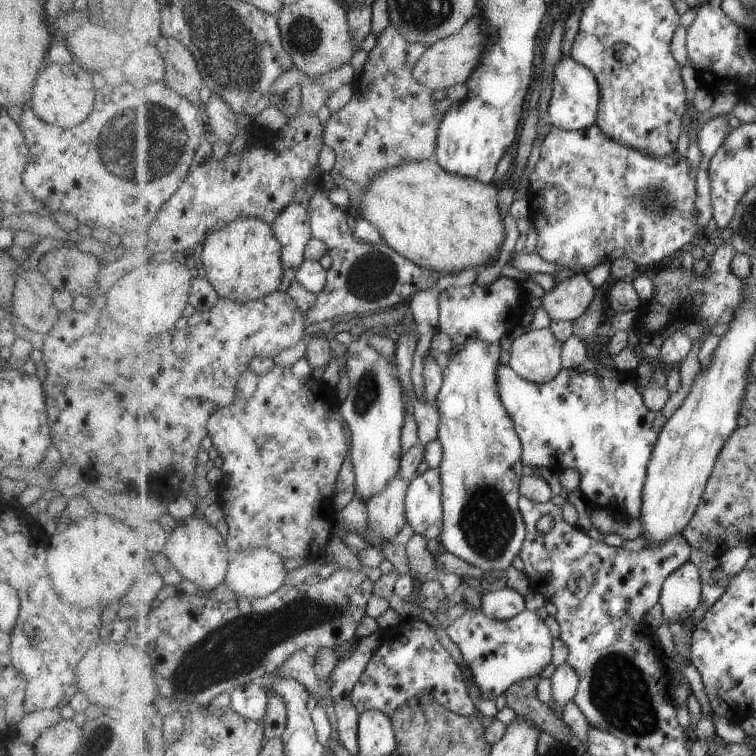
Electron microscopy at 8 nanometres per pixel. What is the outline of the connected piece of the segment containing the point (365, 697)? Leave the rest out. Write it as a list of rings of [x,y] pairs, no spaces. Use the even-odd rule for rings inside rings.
[[[425,626],[421,630],[413,630],[409,634],[399,634],[395,638],[389,638],[389,640],[385,640],[381,644],[381,647],[375,652],[369,665],[365,668],[363,676],[355,686],[352,693],[352,702],[360,714],[368,709],[374,709],[385,712],[392,718],[392,713],[396,712],[397,708],[400,708],[407,700],[422,691],[429,691],[426,693],[431,693],[441,705],[451,709],[456,714],[469,717],[476,715],[478,711],[475,708],[475,700],[471,700],[471,696],[467,692],[465,682],[466,677],[463,670],[461,670],[461,666],[447,652],[447,648],[443,648],[443,644],[439,642],[435,630],[431,626]]]

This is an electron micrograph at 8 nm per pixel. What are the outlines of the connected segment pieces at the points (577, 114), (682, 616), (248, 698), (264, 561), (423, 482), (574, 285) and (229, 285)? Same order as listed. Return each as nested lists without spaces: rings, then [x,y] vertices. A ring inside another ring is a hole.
[[[561,56],[554,68],[552,96],[549,102],[549,122],[565,131],[581,131],[597,125],[600,116],[601,88],[596,74],[573,58]]]
[[[692,561],[682,565],[665,580],[660,604],[664,620],[679,621],[681,624],[704,600],[704,582],[700,566]]]
[[[258,681],[241,684],[231,691],[231,707],[244,718],[263,723],[268,712],[270,699],[266,688],[259,686]]]
[[[249,548],[233,554],[224,583],[245,597],[267,597],[284,586],[287,566],[280,553],[272,549]]]
[[[438,468],[427,469],[410,482],[407,521],[416,533],[439,540],[444,532],[444,481]]]
[[[576,273],[545,294],[542,305],[551,320],[574,322],[590,308],[595,294],[596,288],[586,274]]]
[[[240,217],[217,232],[211,231],[203,242],[202,265],[220,297],[247,303],[278,290],[283,280],[283,246],[271,223],[261,217]]]

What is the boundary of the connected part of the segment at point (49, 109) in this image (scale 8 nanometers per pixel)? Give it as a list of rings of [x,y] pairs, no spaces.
[[[77,62],[70,64],[51,63],[35,78],[29,107],[46,124],[58,128],[72,128],[91,113],[94,104],[94,88],[91,74]]]

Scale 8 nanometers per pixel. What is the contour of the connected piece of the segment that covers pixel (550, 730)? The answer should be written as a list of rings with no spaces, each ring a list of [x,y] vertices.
[[[537,677],[515,682],[505,693],[507,705],[519,717],[533,722],[541,733],[549,734],[558,744],[567,746],[572,740],[572,729],[546,703],[537,698],[537,684]]]

